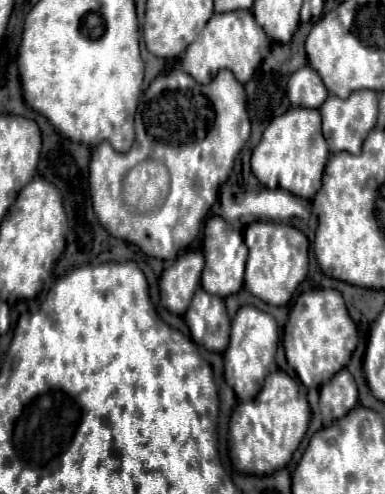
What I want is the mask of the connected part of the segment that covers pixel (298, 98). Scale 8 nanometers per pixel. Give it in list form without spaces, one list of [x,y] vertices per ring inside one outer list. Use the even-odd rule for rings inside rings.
[[[305,65],[291,75],[287,85],[287,95],[293,107],[319,109],[329,93],[319,73],[309,65]]]

